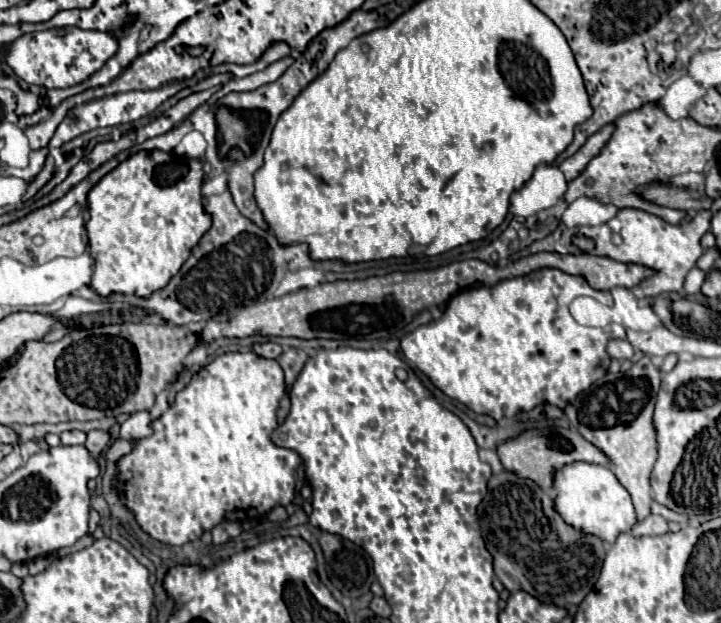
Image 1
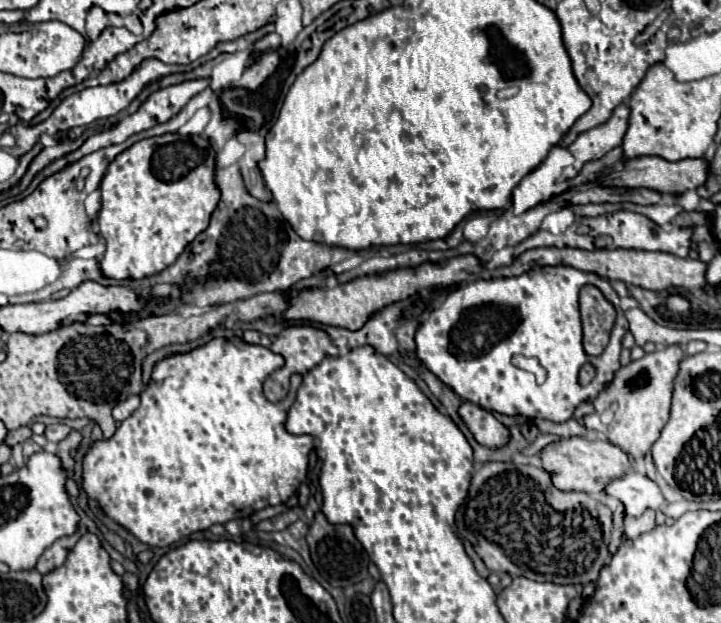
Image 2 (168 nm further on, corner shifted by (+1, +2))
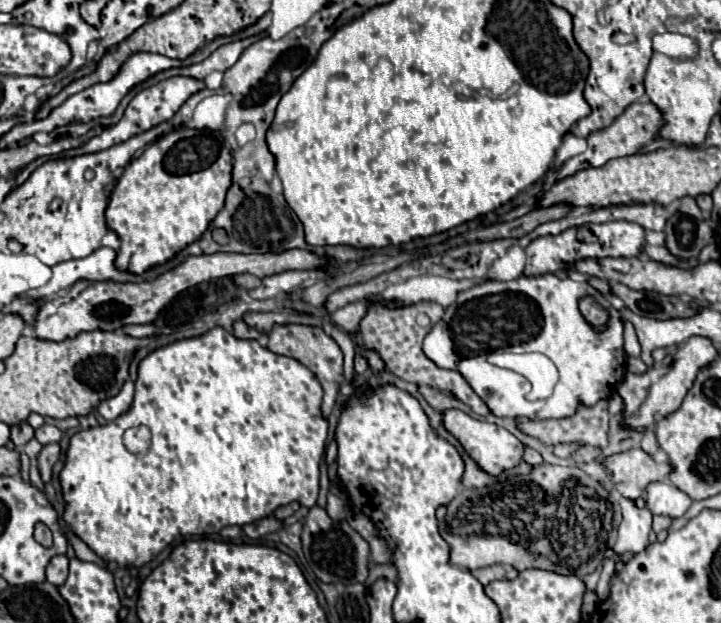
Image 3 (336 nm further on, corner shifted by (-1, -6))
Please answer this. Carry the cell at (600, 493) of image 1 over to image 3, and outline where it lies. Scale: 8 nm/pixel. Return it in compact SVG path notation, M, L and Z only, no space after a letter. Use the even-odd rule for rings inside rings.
M670 482L648 484L646 500L652 514L662 514L668 518L682 518L692 504L692 500Z

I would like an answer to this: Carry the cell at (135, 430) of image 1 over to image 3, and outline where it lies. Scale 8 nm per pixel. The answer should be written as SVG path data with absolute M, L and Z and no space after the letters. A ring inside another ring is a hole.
M126 380L124 386L120 388L120 392L112 398L106 398L98 404L98 412L102 414L102 418L106 420L116 420L122 412L126 412L126 408L130 408L130 400L134 396L134 382Z

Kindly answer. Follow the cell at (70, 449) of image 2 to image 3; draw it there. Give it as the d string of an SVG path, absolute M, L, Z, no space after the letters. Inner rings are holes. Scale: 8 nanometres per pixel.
M46 444L46 446L42 446L36 462L38 462L38 470L40 470L40 476L42 476L44 482L50 482L52 466L58 460L58 454L60 454L60 446L58 444Z

